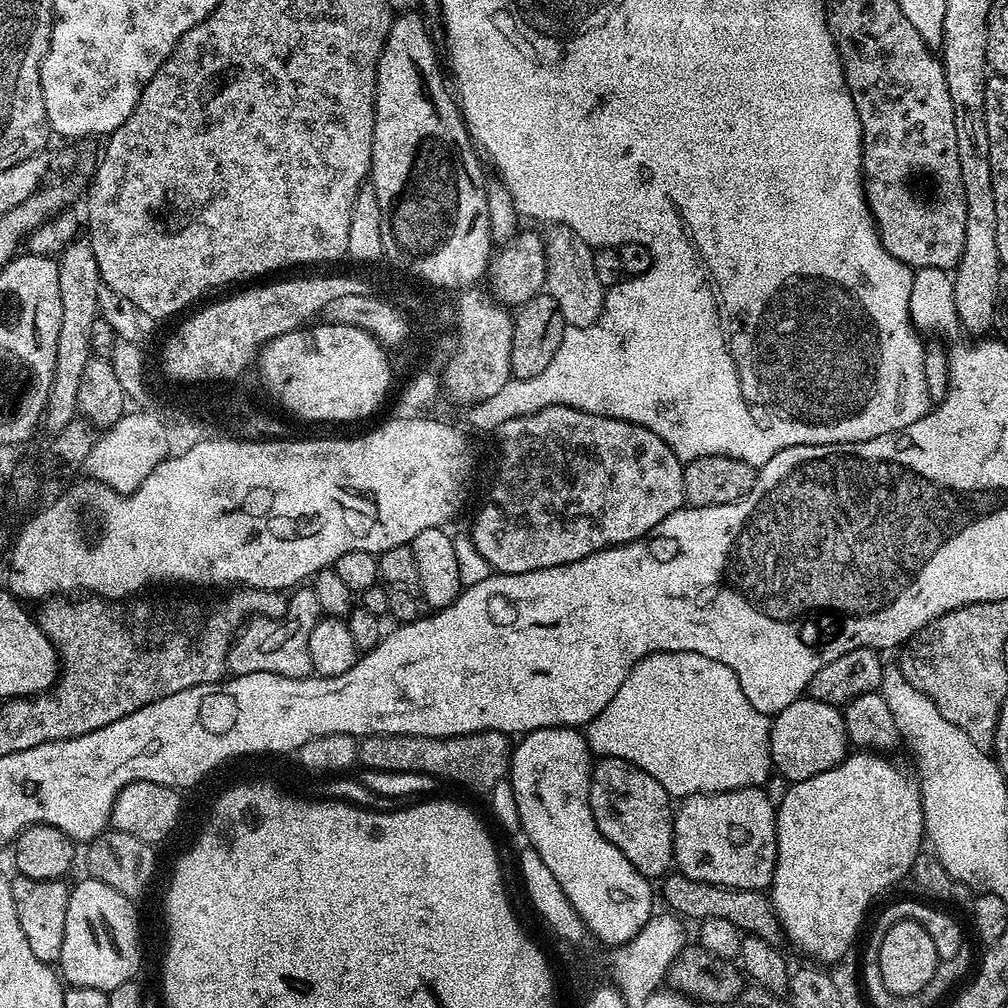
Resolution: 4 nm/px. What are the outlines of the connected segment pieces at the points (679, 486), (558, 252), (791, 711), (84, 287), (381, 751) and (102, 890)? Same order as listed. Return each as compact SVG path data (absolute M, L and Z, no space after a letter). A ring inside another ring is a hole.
M546 406L529 416L519 416L510 418L510 422L502 422L495 428L496 448L500 451L500 457L496 460L496 477L492 480L492 485L488 488L488 497L480 504L480 509L476 512L476 525L470 528L472 546L477 548L478 554L489 564L492 570L497 573L522 574L530 570L542 570L550 566L562 566L570 562L578 562L590 554L594 554L603 548L613 548L619 544L629 544L631 540L640 540L662 518L674 514L679 508L685 507L684 499L684 464L670 450L658 434L638 426L634 422L619 420L613 416L599 416L593 412L583 412L570 406Z
M553 223L549 232L543 233L546 250L546 285L547 295L558 302L565 325L569 328L585 328L600 317L604 308L606 286L598 282L598 273L594 271L593 245L587 244L575 228L568 224Z
M811 698L790 702L790 706L777 712L772 720L770 750L775 771L789 782L814 778L814 774L838 766L850 752L843 711L837 705Z
M77 238L69 242L58 256L58 290L62 290L62 326L58 330L58 358L54 366L54 382L50 398L44 407L43 431L55 434L63 430L78 416L78 388L82 386L82 370L86 370L92 352L92 327L96 324L100 308L102 281L98 258L94 258L92 241Z
M471 732L469 736L403 736L402 734L389 734L388 736L366 736L357 743L356 759L359 767L369 768L372 772L429 772L432 776L449 776L456 784L465 784L468 788L492 788L500 779L507 777L510 772L512 748L508 744L509 737L502 732Z
M91 878L71 885L66 906L66 934L62 934L62 954L58 961L59 971L71 987L97 988L99 992L108 993L114 986L122 986L122 982L137 975L135 972L140 968L140 932L136 929L136 912L132 904L133 901L118 894L118 890Z

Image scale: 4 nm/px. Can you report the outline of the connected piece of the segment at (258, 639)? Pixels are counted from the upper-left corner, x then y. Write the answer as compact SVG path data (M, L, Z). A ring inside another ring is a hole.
M300 586L287 597L286 607L283 609L284 617L276 618L252 618L248 625L240 632L240 637L231 641L228 649L226 668L232 676L245 676L246 674L278 674L295 680L307 680L313 675L310 662L310 630L321 620L322 613L318 606L318 594L310 586Z

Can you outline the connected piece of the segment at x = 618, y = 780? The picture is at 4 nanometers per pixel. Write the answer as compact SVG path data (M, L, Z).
M606 756L593 763L592 781L588 783L588 801L598 830L615 848L622 850L634 870L649 878L669 875L674 864L674 804L661 784L654 782L654 778L650 778L650 774L646 774L638 766L622 758Z

